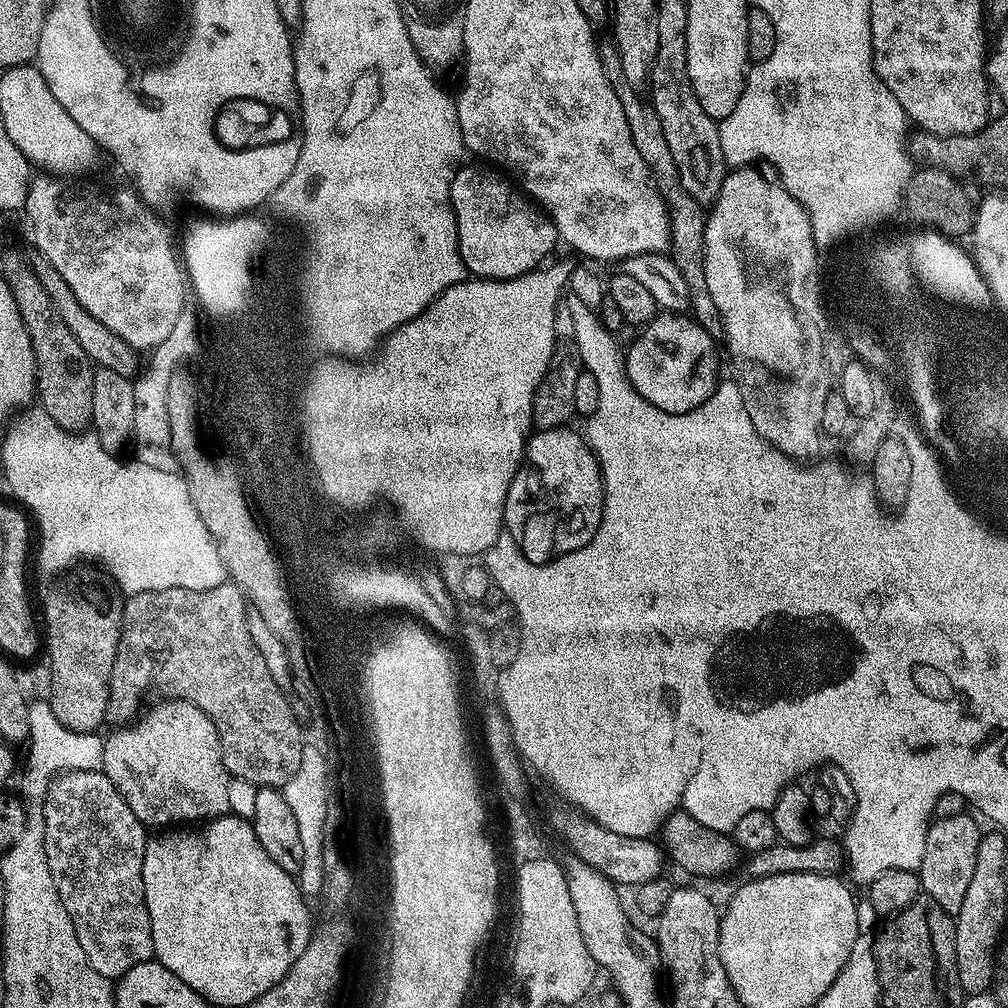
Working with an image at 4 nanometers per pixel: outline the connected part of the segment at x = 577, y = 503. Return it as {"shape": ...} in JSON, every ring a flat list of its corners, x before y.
{"shape":[[568,426,542,428,529,435,524,446,524,460,516,477,510,482,510,490,504,503,504,528,514,538,522,554,530,562,546,564,549,560,578,550,594,538,604,513,604,476,600,473,600,461,588,447,583,435,571,432]]}

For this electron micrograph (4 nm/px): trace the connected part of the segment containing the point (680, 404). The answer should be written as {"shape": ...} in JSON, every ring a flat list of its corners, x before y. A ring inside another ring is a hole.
{"shape":[[661,311,651,322,643,325,641,332,644,333,632,345,627,345,624,358,634,390,638,390,638,394,642,394,646,402,670,414,686,414,690,409,702,406,702,402,706,402,714,394,721,379,720,356,716,353,717,341,691,315,681,314,679,311]]}

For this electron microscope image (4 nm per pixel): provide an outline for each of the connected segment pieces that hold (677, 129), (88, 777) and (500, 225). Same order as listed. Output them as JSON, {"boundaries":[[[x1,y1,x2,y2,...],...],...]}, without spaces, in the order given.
{"boundaries":[[[684,98,684,112,668,112,668,128,662,124,662,134,666,134,666,146,674,157,674,166,678,166,680,184,701,206,711,205,726,175,726,165,720,142,720,125,702,110,698,98]],[[61,771,52,777,48,787,52,790,52,804,56,804,60,820,64,820,64,856,56,856,54,886,62,898,62,906,66,906,66,914,70,914,70,922,74,922,74,934,78,934,82,954,86,954,90,966,106,978,122,977,126,970,156,955,142,878,142,858,148,845,145,825,126,806,122,794,118,794,103,771]],[[465,163,460,167,450,186,450,202,465,269,476,278,509,280,541,267,558,245,551,216,523,191,513,187,499,171,476,164]]]}

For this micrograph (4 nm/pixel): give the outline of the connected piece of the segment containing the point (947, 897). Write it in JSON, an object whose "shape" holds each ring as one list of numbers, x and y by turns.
{"shape":[[965,814,954,818,933,819,928,825,922,862,918,869,923,895,938,902,938,906,942,906,942,910,946,910,953,918,958,910,962,910,966,889,970,886,970,878,974,878,974,866,978,862,982,828,976,825,977,817,973,816]]}

